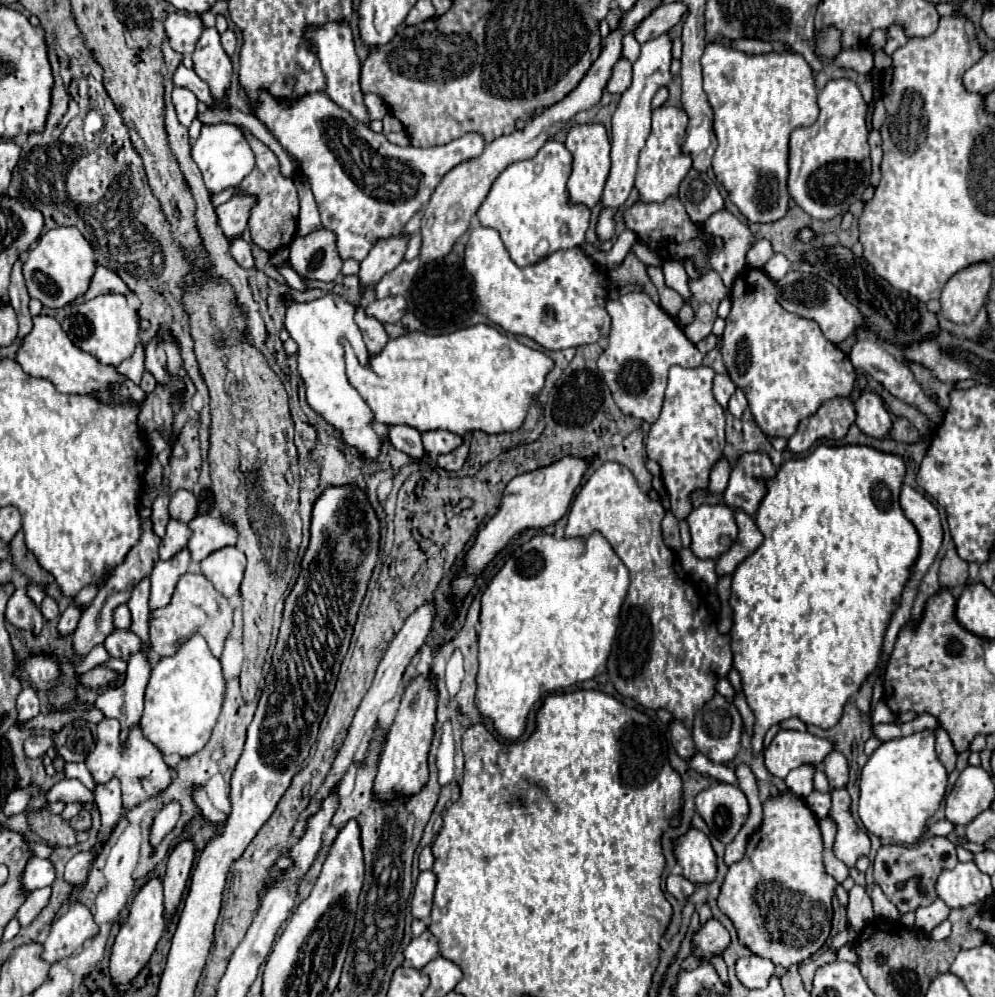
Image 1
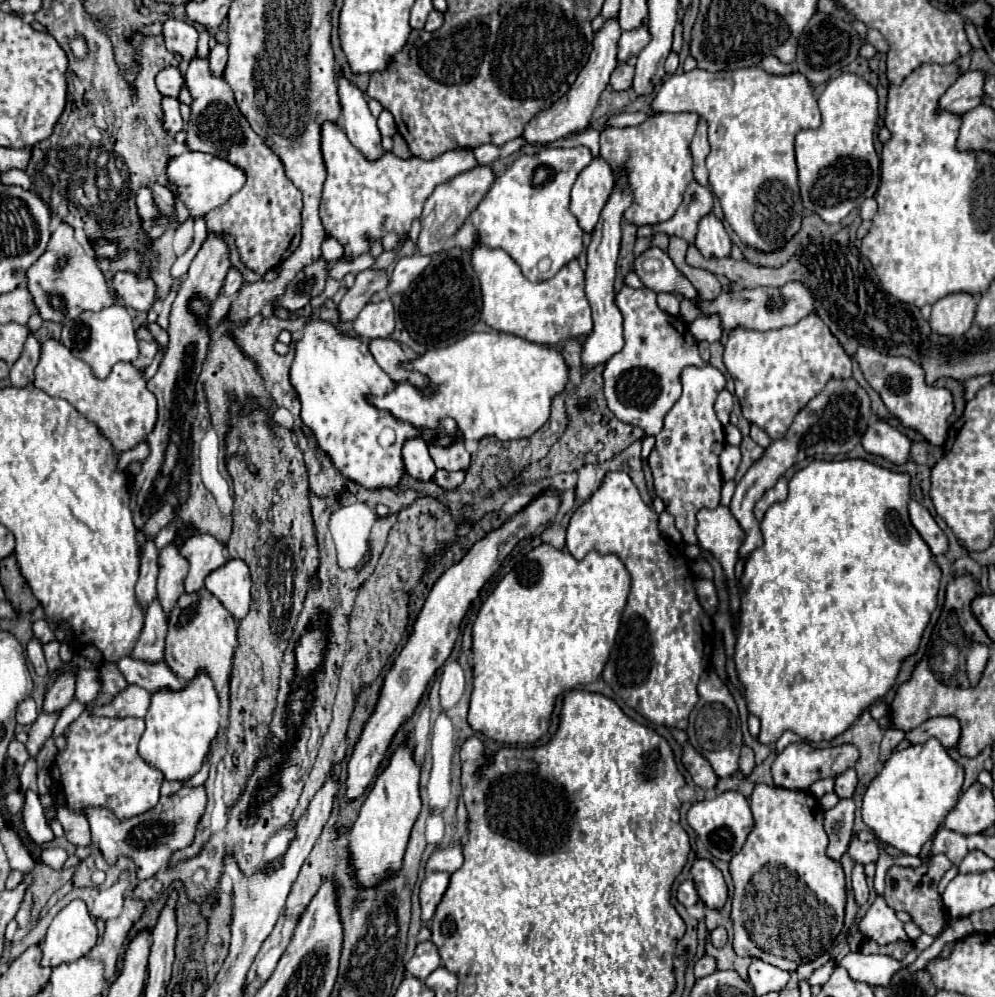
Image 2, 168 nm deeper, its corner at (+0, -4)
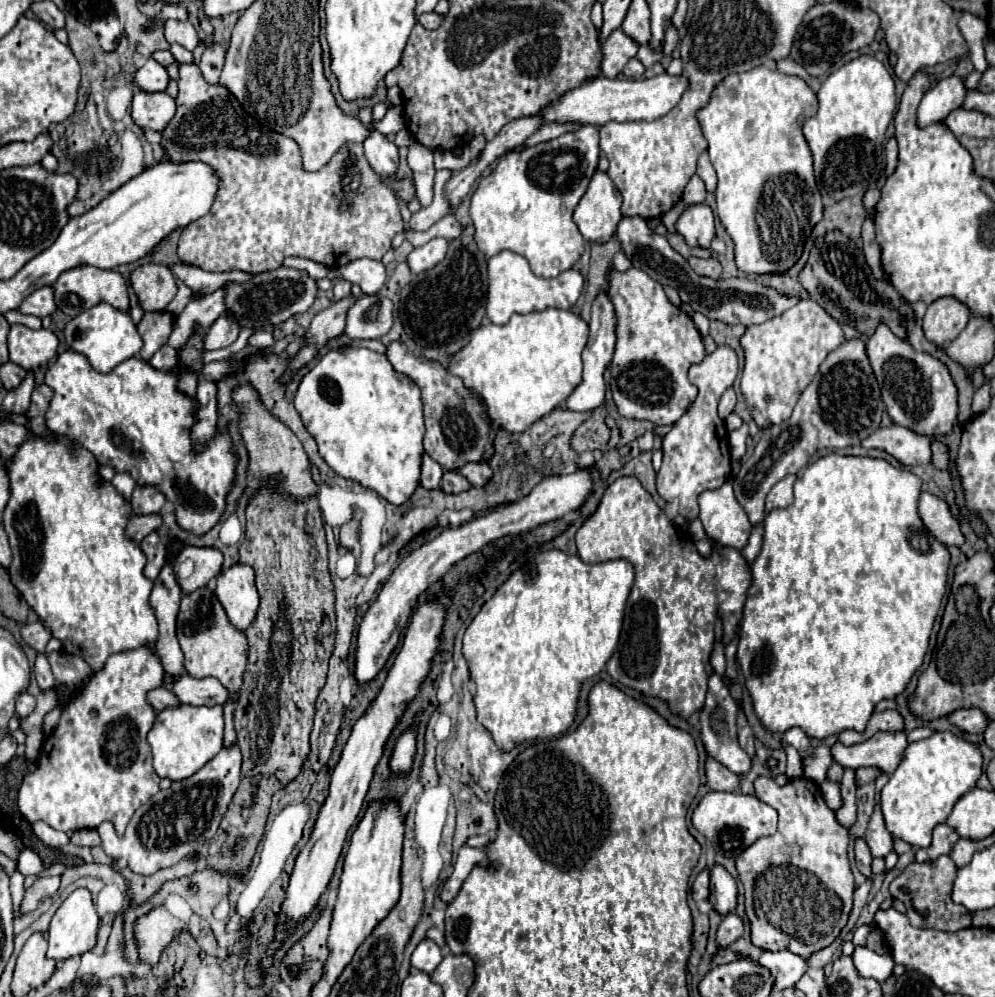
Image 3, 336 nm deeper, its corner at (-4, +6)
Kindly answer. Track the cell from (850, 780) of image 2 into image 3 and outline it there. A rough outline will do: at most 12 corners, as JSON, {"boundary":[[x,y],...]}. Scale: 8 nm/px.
{"boundary":[[857,768],[855,784],[875,780],[881,772],[879,768]]}

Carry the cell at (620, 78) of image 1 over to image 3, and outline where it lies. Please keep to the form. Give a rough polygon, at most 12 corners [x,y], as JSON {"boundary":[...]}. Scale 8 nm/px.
{"boundary":[[637,58],[625,64],[623,74],[627,78],[641,78],[645,72]]}

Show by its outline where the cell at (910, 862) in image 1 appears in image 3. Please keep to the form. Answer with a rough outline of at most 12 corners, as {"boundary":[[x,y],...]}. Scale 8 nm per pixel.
{"boundary":[[947,854],[913,862],[889,884],[917,928],[969,928],[949,898],[957,866]]}

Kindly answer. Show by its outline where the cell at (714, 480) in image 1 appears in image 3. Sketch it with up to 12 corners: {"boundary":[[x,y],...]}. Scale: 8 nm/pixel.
{"boundary":[[747,424],[729,434],[731,458],[745,454]]}

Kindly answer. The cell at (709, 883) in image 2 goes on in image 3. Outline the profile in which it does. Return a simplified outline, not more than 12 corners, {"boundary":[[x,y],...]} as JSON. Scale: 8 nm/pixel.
{"boundary":[[719,864],[711,868],[709,902],[719,914],[733,912],[737,886]]}

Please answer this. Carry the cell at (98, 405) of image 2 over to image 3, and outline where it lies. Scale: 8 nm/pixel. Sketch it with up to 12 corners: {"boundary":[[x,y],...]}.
{"boundary":[[65,350],[49,430],[155,484],[205,534],[235,476],[227,432],[191,454],[197,402],[135,356]]}

